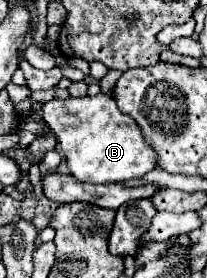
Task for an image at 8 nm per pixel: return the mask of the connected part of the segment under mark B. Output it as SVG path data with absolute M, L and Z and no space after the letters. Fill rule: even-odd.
M108 94L50 100L44 104L42 114L68 160L70 174L84 182L126 182L132 178L142 178L156 168L156 150L144 140L142 130L132 116L120 112L116 100Z

